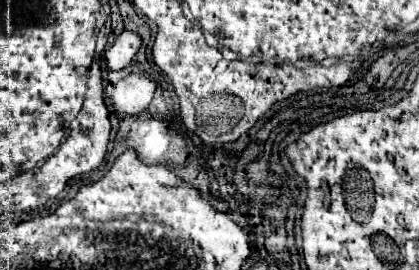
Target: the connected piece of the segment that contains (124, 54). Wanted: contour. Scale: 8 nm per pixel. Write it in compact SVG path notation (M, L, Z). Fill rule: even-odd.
M124 30L104 54L108 68L110 70L126 68L132 62L132 58L136 56L136 52L140 50L140 46L142 46L142 38L136 32Z

